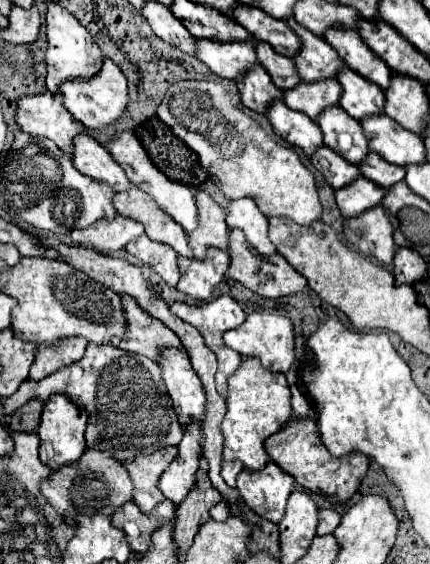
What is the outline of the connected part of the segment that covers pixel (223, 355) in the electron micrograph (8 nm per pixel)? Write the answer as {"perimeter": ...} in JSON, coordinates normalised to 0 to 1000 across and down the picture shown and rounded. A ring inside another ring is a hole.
{"perimeter":[[[509,523],[505,530],[491,530],[481,537],[467,537],[467,541],[435,541],[435,537],[421,537],[421,534],[407,534],[398,537],[398,551],[421,562],[426,569],[444,573],[449,580],[458,580],[458,587],[467,590],[467,598],[477,601],[477,612],[505,629],[505,640],[509,640],[509,654],[500,661],[500,679],[505,679],[505,693],[528,704],[528,668],[551,654],[551,647],[560,644],[560,629],[542,619],[533,619],[523,608],[519,608],[519,590],[560,576],[570,569],[570,555],[565,548],[556,544],[556,537],[537,527],[537,523]]]}

